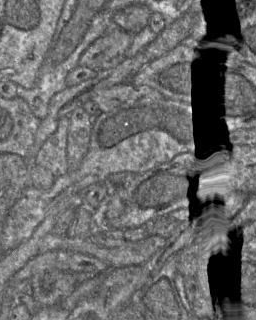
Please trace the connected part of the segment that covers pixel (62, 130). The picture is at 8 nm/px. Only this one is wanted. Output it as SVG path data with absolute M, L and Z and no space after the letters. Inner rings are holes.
M67 117L58 120L55 131L48 136L34 159L36 165L48 169L56 178L70 173L65 152L68 122Z

